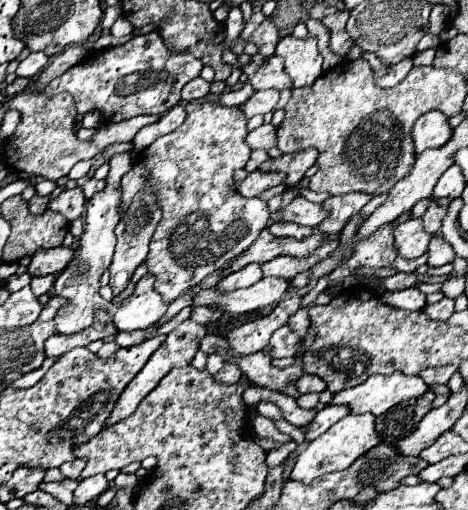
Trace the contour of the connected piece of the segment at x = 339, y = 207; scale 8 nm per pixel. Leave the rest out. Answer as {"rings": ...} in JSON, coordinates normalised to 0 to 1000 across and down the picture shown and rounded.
{"rings":[[[746,376],[746,380],[733,380],[733,384],[699,388],[686,400],[694,408],[699,424],[673,451],[694,455],[699,463],[712,463],[712,459],[729,455],[729,447],[741,439],[741,431],[754,420],[763,420],[788,392],[793,392],[793,384],[776,380],[776,376]]]}

